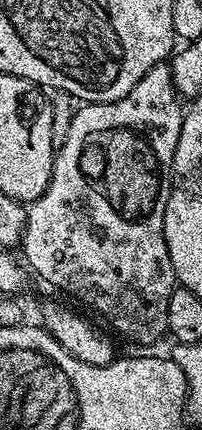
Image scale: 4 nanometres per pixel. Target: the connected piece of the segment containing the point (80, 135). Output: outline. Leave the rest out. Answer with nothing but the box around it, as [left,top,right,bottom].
[22,62,185,343]

